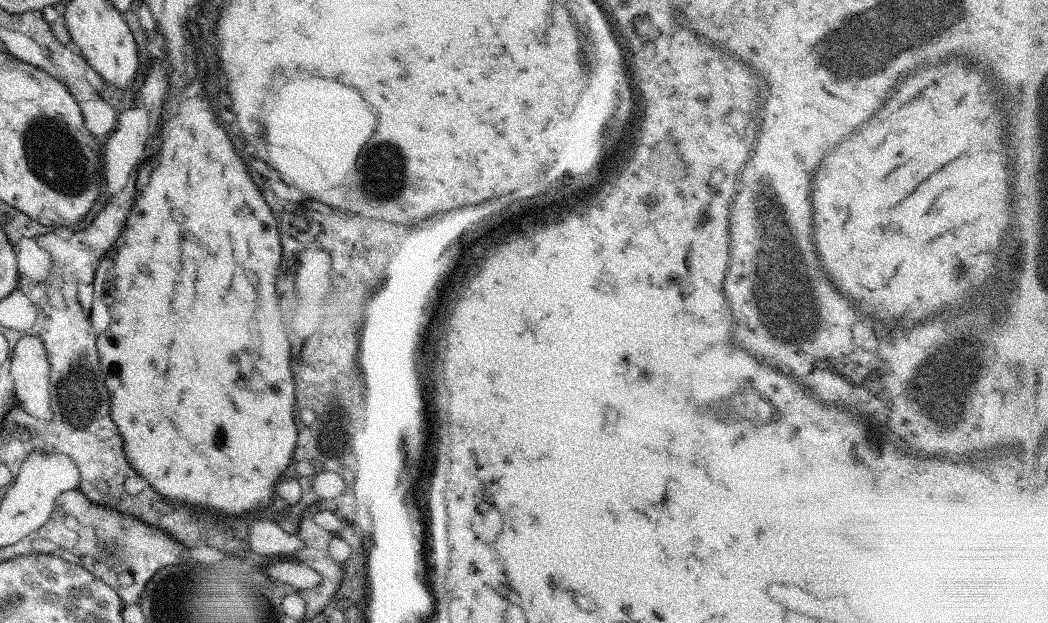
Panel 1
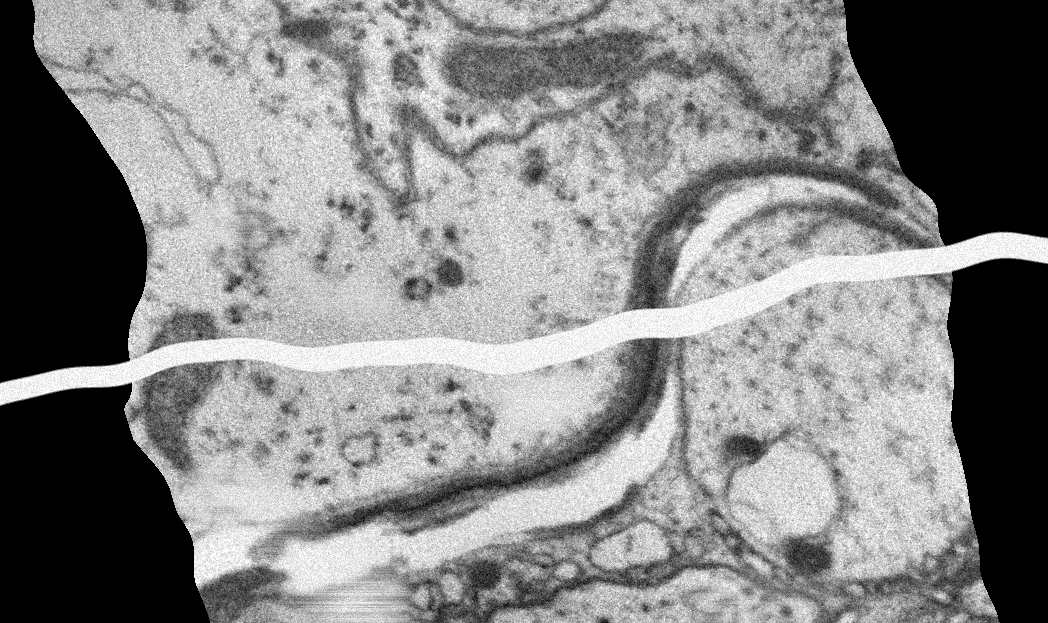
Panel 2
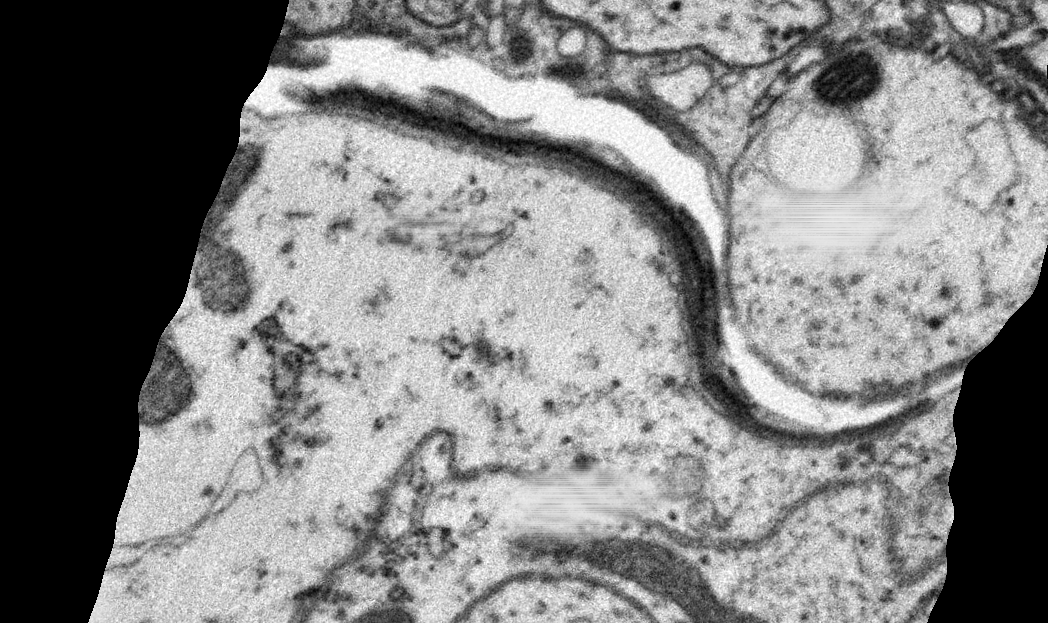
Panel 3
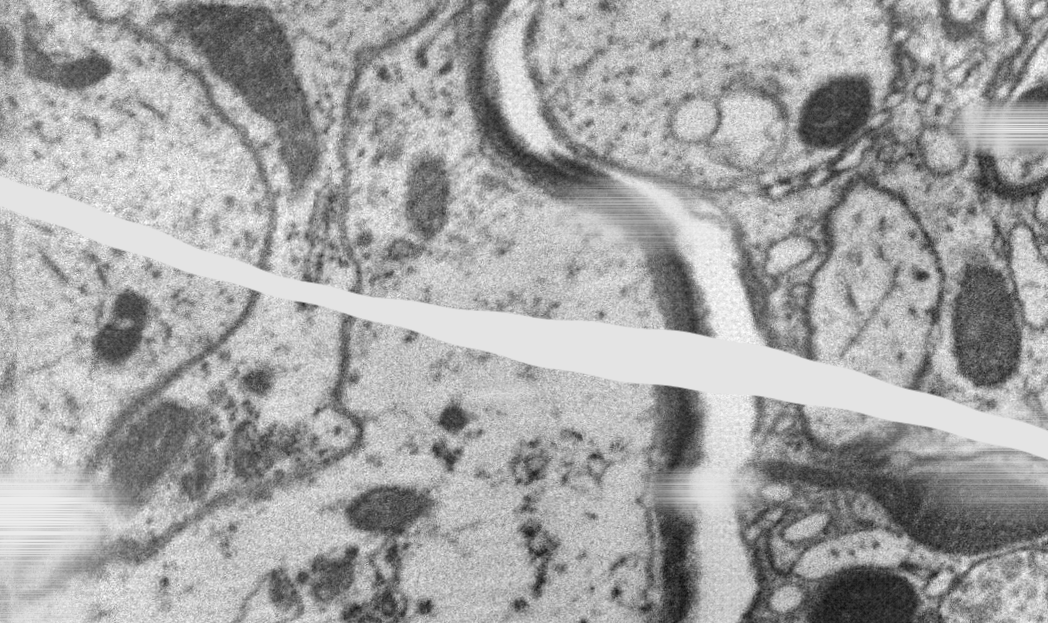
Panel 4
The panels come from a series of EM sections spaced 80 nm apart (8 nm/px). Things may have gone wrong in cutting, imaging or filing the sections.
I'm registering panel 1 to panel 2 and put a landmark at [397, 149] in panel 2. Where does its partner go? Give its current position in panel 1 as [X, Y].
[737, 403]

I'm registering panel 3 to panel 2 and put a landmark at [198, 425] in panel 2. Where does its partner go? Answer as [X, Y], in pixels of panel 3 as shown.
[235, 230]

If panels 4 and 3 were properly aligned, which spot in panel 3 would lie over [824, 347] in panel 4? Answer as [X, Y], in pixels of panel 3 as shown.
[619, 6]

